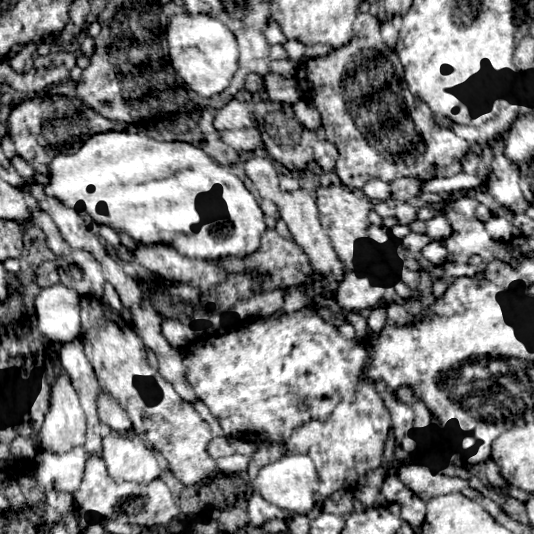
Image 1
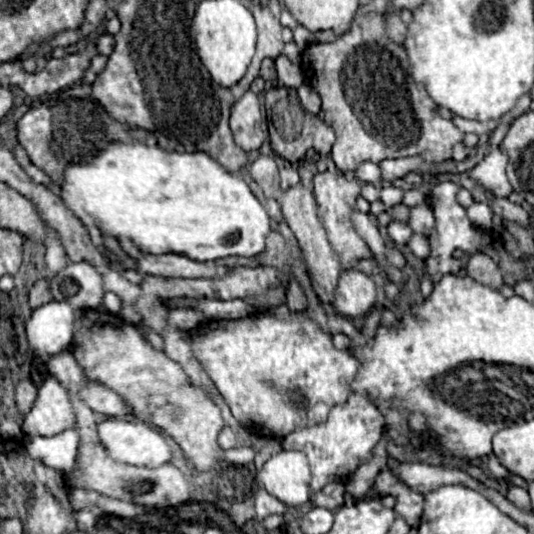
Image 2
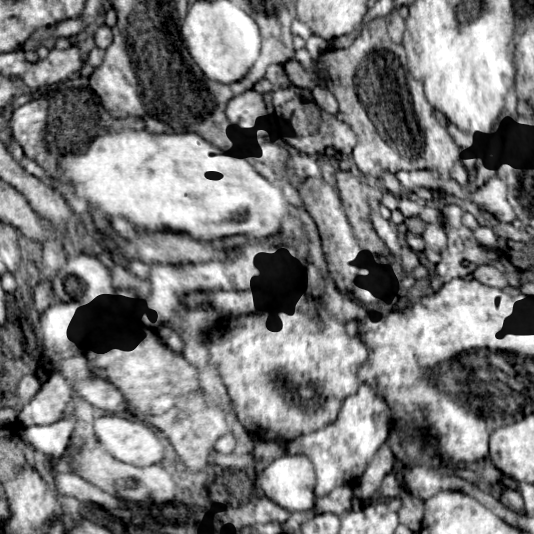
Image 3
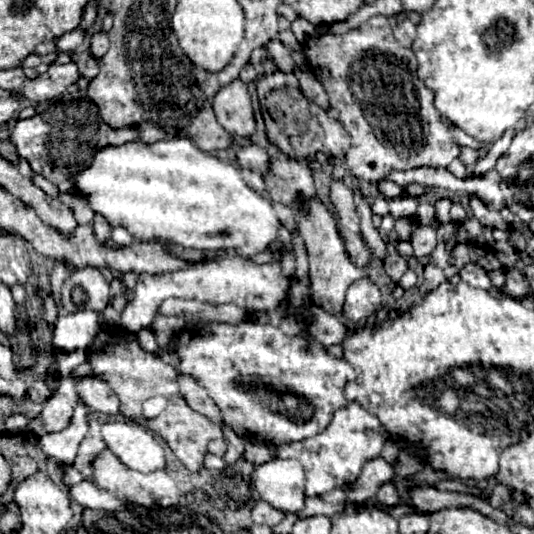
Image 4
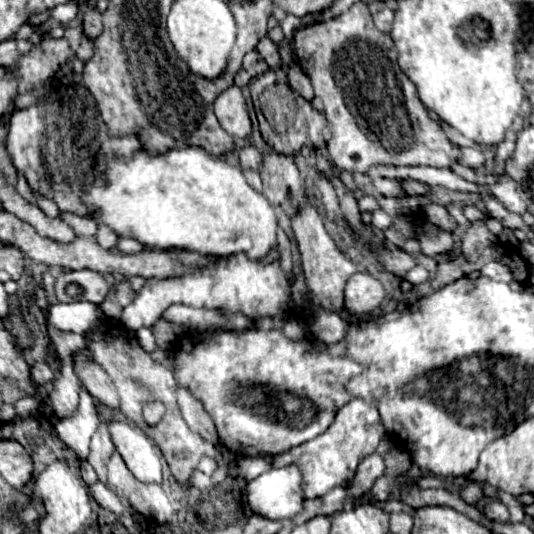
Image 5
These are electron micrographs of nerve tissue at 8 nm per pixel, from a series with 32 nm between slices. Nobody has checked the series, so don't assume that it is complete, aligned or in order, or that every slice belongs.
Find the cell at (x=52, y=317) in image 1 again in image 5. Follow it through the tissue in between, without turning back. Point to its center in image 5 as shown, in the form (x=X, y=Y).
(x=78, y=318)

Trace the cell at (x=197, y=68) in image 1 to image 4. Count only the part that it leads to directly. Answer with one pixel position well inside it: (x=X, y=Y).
(x=208, y=21)

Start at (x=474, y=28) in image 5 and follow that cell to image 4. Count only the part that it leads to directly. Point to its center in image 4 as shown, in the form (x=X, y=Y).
(x=481, y=50)

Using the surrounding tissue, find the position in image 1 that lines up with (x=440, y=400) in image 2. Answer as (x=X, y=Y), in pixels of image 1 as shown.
(x=444, y=397)

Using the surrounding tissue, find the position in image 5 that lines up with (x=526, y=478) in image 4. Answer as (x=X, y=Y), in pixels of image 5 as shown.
(x=502, y=473)

